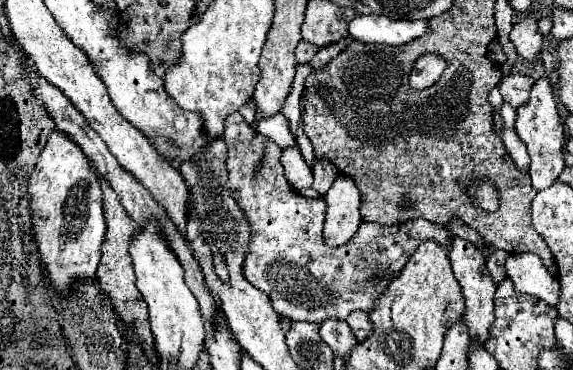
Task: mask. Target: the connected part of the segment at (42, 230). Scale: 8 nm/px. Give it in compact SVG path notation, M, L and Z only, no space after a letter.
M60 129L48 137L40 161L28 179L32 231L50 287L64 293L78 279L92 279L100 261L100 247L106 233L102 187L90 159L80 145Z

